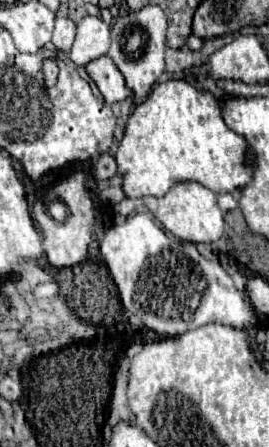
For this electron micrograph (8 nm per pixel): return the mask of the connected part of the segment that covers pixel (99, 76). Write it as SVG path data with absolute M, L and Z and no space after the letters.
M99 56L99 58L91 60L85 66L85 70L97 84L97 88L103 94L107 104L121 102L131 96L131 90L125 86L123 74L119 72L119 68L113 64L113 60L109 56Z

